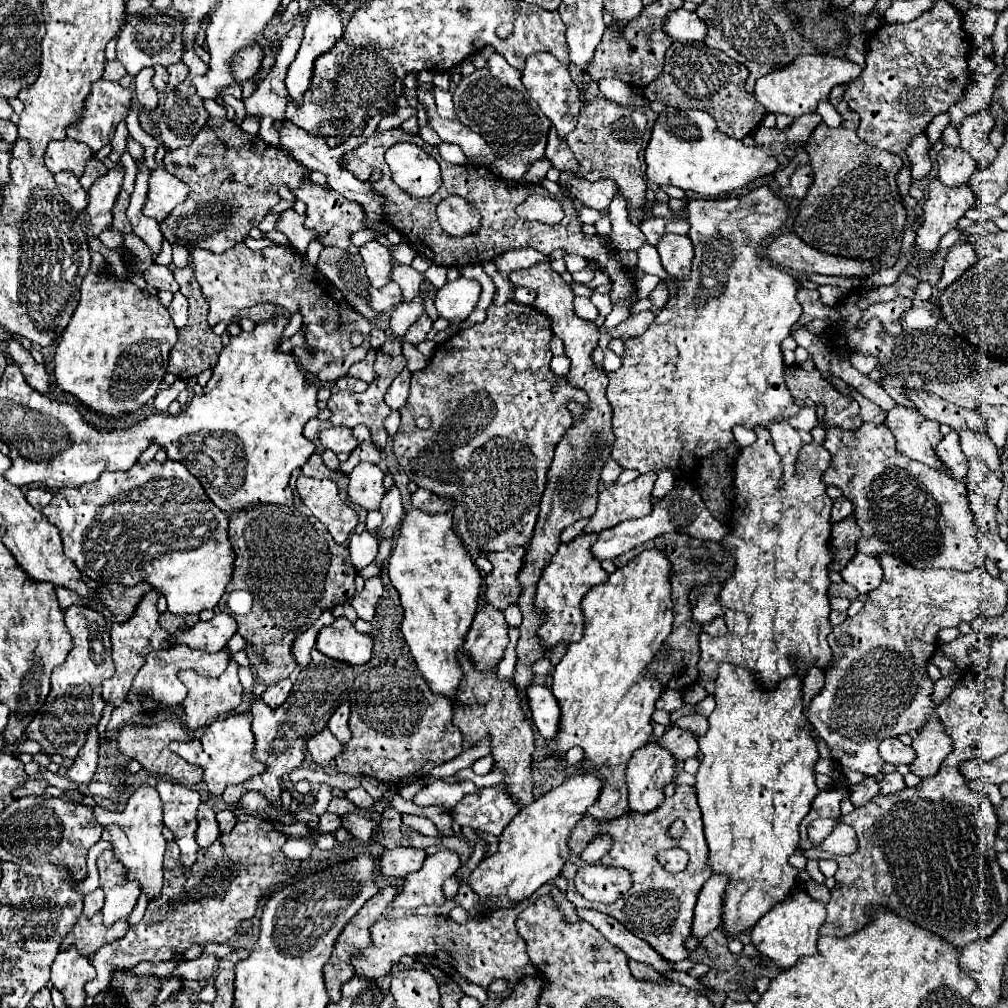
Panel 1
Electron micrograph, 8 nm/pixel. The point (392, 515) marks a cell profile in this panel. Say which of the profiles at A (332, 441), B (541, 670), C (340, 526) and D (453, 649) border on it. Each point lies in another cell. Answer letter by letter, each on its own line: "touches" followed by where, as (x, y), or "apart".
A: apart
B: apart
C: apart
D: touches (401, 523)

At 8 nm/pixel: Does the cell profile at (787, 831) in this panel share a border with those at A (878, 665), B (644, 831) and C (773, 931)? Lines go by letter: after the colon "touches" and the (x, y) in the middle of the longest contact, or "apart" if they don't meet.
A: touches (811, 726)
B: touches (703, 830)
C: touches (763, 915)

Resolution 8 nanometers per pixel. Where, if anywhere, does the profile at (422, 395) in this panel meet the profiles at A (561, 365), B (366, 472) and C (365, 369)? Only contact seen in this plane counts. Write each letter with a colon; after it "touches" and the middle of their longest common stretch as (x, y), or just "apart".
A: touches (553, 371)
B: apart
C: apart

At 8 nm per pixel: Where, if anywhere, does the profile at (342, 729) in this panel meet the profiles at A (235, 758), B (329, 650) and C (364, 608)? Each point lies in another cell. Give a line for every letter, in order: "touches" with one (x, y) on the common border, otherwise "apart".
A: apart
B: apart
C: apart

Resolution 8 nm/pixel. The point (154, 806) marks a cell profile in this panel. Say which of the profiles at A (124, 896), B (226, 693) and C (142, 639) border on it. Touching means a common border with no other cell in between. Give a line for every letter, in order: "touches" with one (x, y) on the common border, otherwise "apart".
A: touches (125, 868)
B: apart
C: apart

